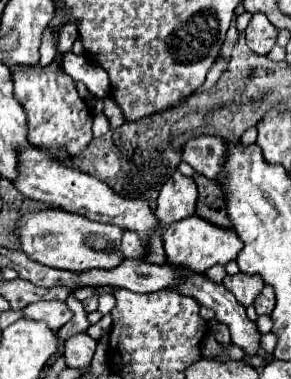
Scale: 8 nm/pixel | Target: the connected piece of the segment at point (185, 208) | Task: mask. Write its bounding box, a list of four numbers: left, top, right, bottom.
[154,171,198,227]

